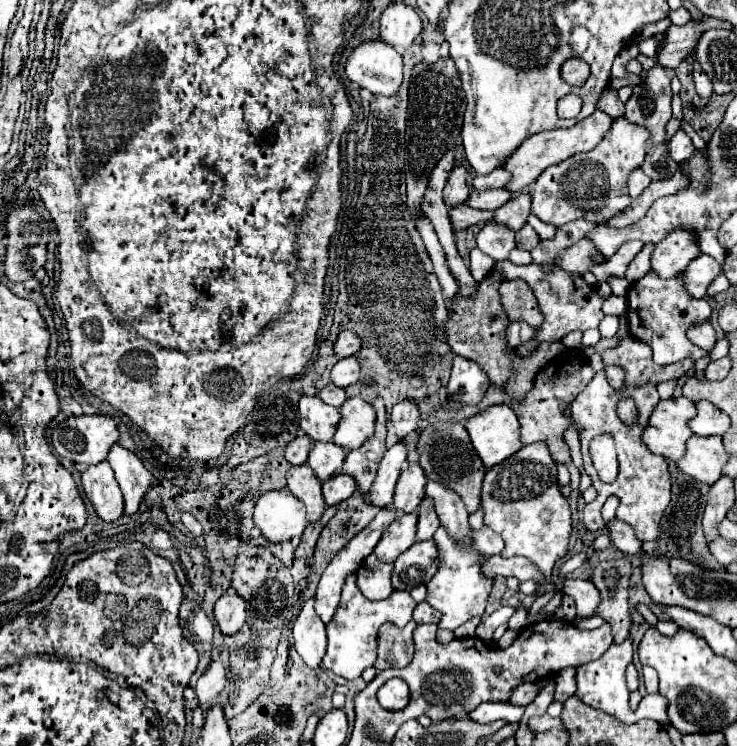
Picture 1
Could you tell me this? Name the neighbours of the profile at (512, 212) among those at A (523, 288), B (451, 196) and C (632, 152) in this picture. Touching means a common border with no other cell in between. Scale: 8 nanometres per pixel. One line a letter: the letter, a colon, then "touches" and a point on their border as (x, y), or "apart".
A: apart
B: apart
C: touches (531, 202)

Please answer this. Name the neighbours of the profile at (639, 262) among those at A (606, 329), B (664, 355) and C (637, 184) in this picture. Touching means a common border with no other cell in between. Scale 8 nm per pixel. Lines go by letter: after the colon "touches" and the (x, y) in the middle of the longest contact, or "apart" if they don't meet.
A: apart
B: touches (641, 277)
C: apart

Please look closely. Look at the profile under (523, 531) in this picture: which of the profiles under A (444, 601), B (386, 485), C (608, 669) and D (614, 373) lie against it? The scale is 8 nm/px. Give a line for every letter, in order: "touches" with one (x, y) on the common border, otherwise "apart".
A: touches (500, 537)
B: apart
C: apart
D: apart

